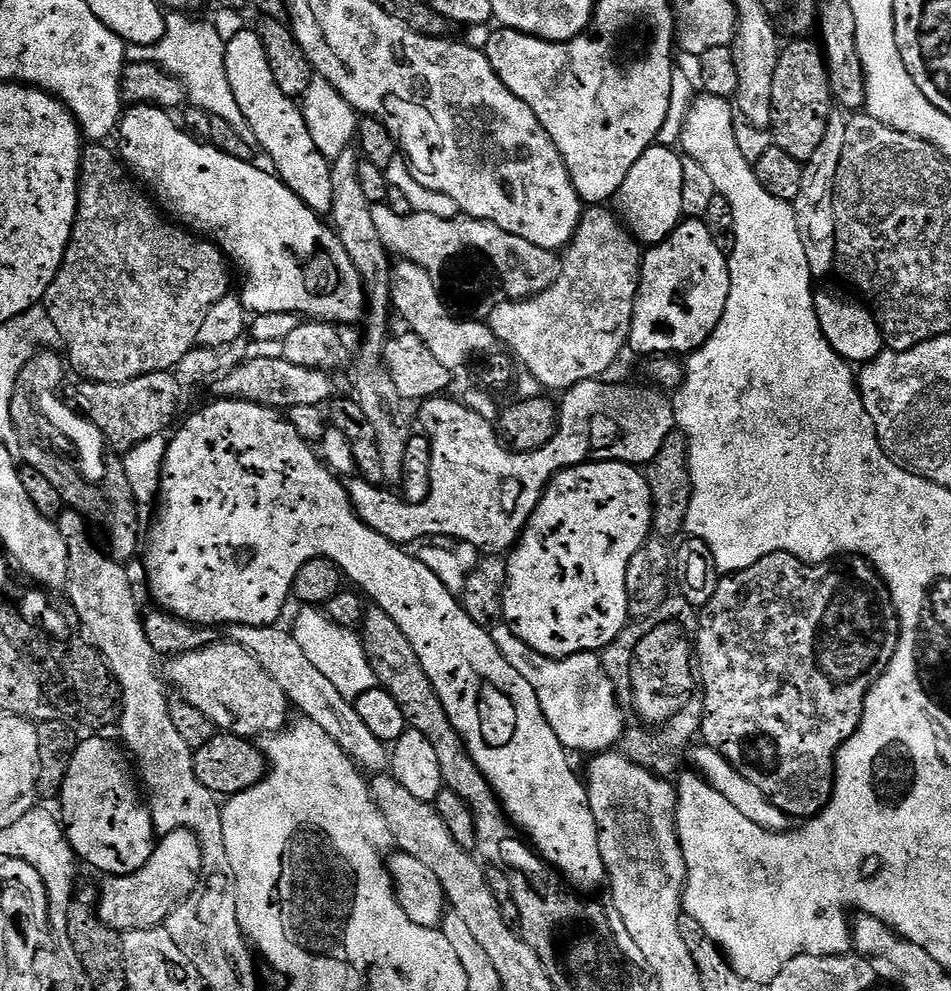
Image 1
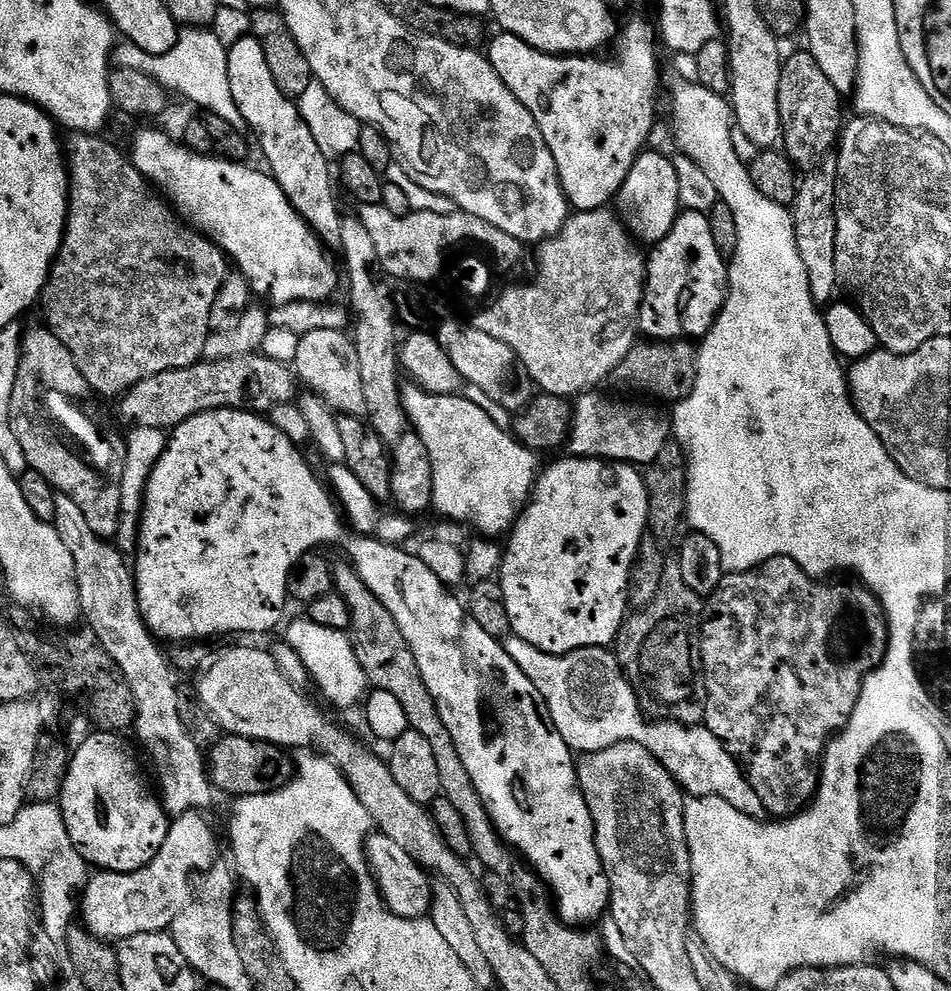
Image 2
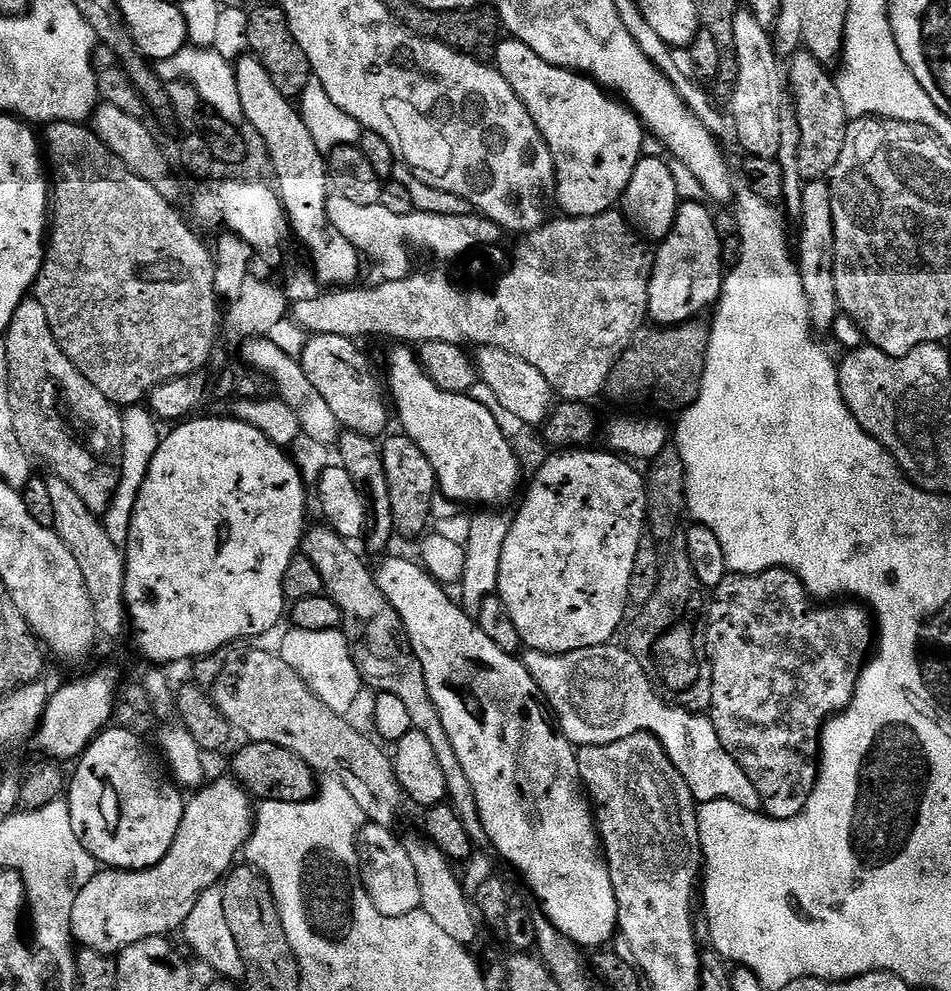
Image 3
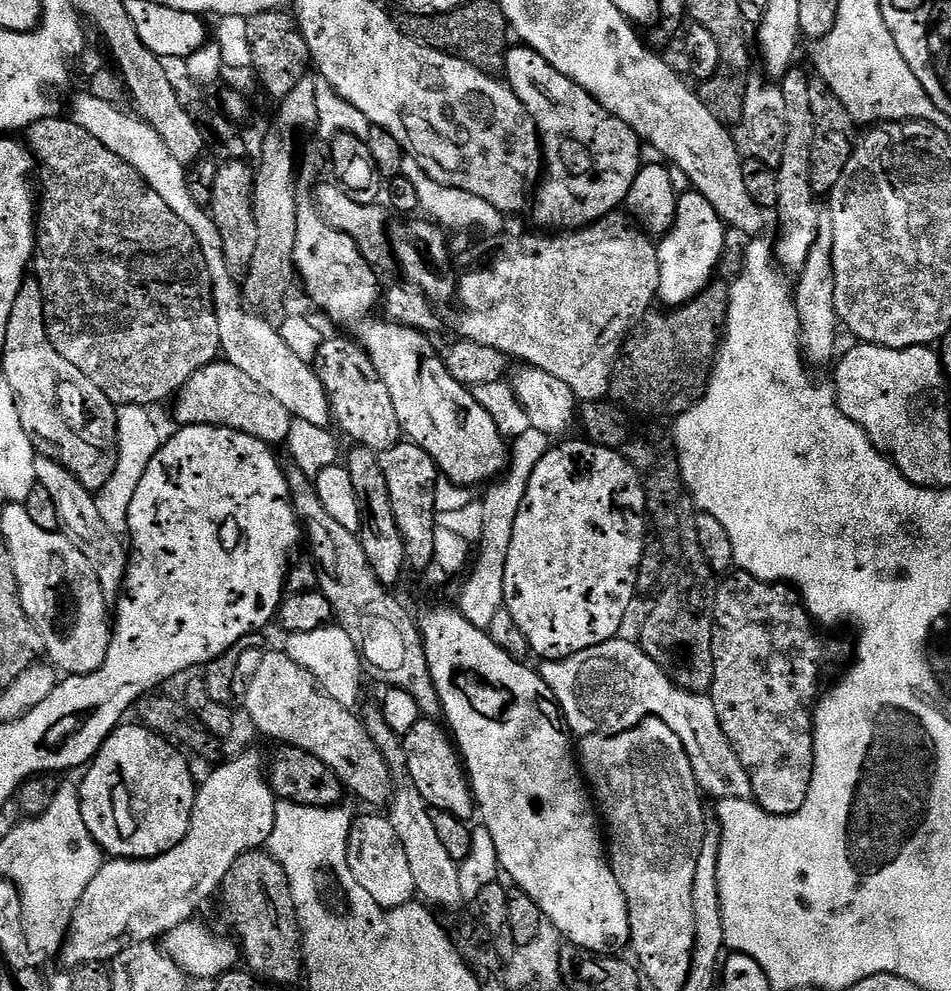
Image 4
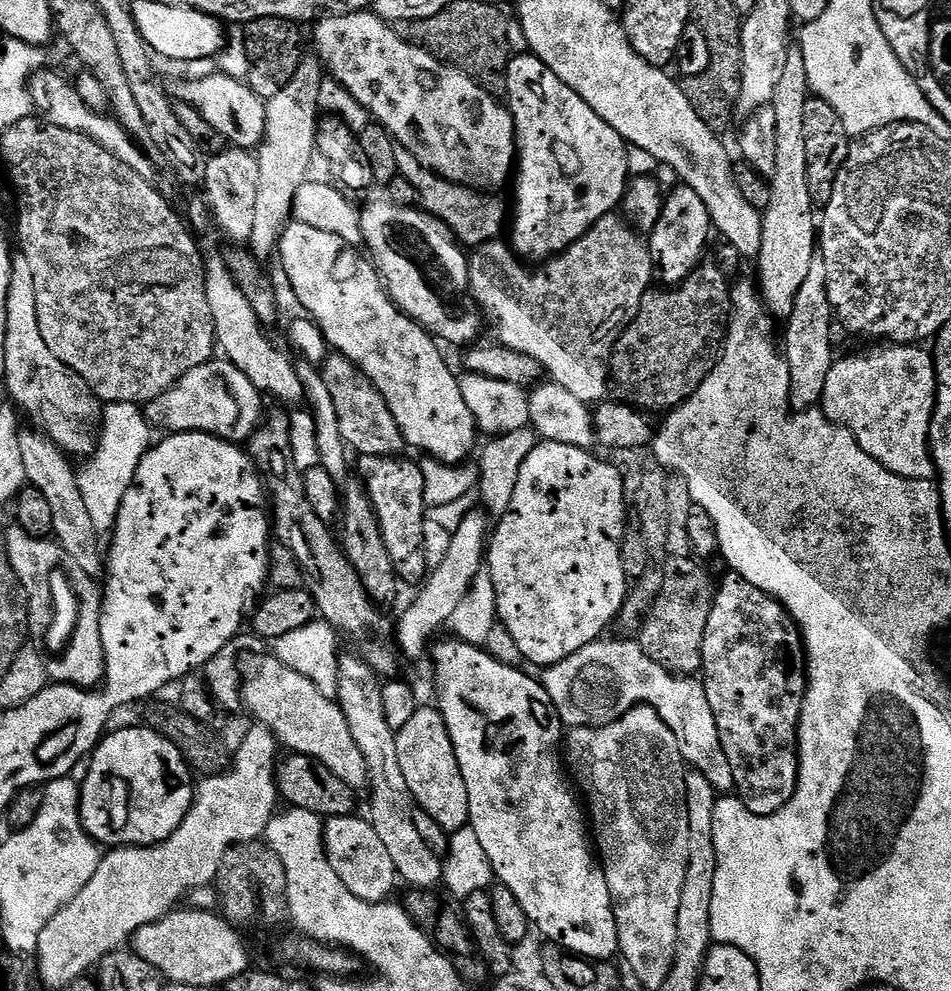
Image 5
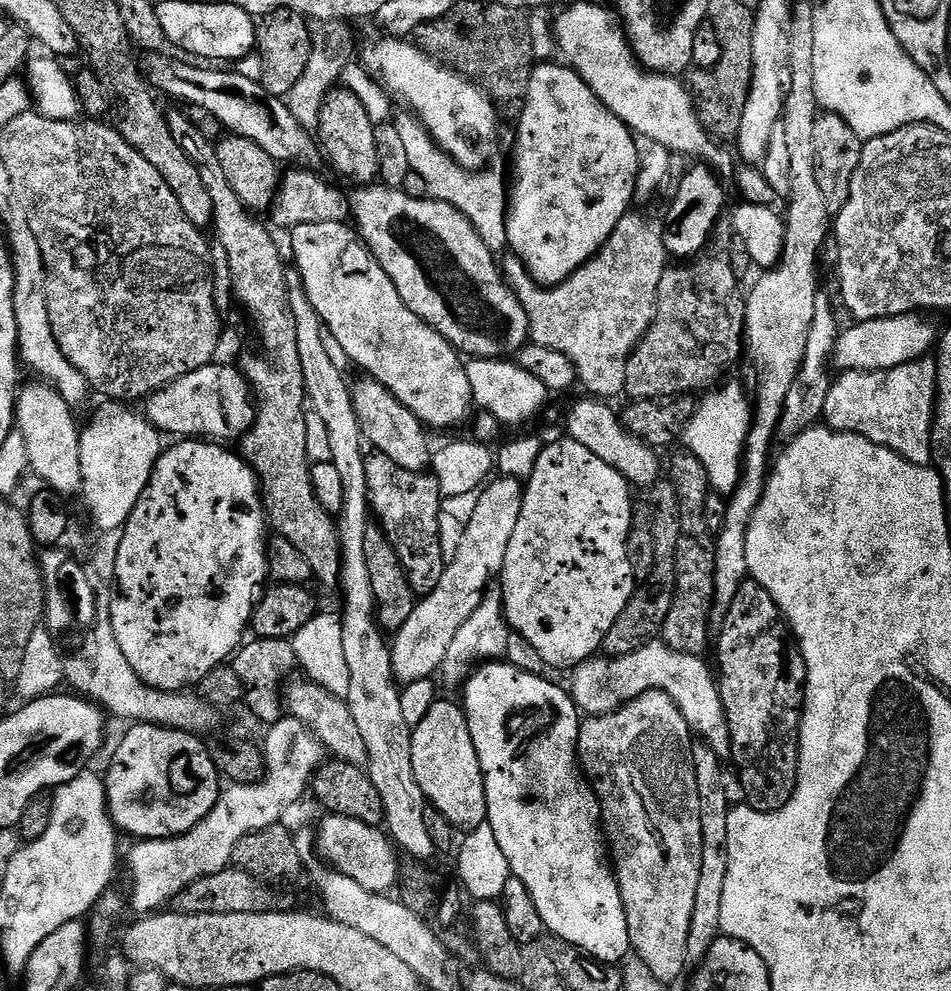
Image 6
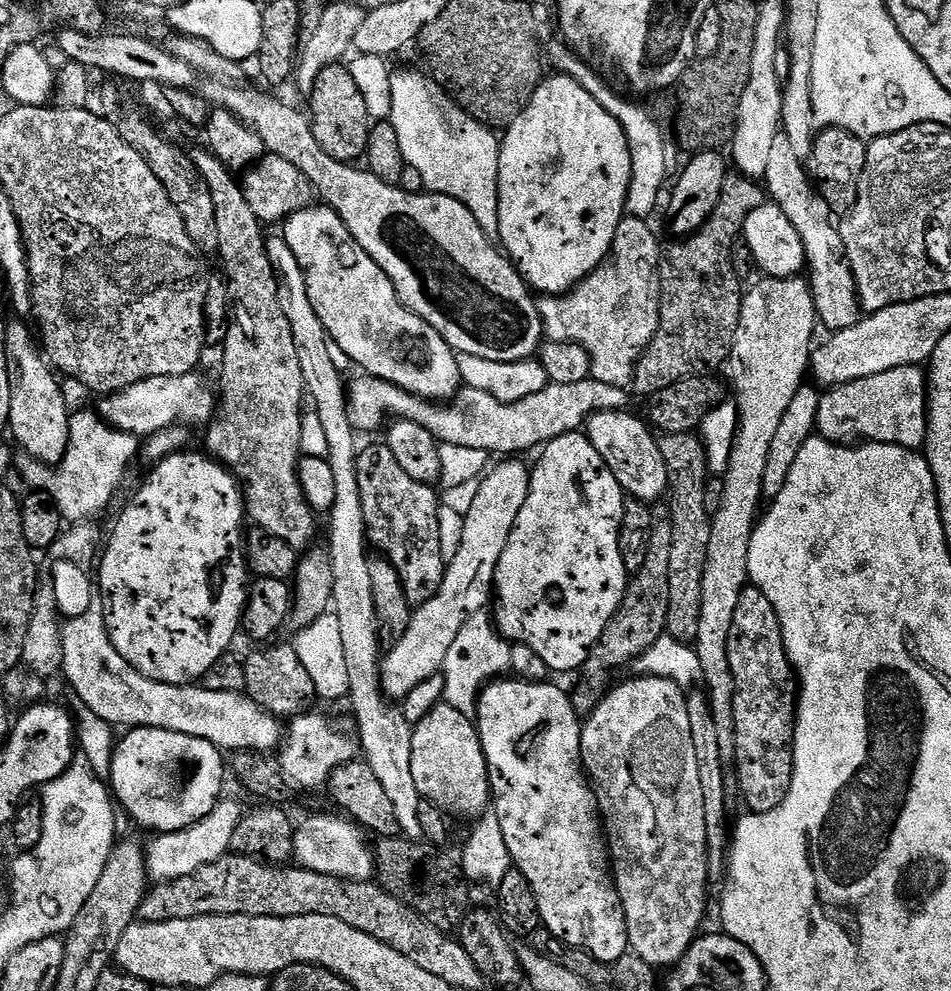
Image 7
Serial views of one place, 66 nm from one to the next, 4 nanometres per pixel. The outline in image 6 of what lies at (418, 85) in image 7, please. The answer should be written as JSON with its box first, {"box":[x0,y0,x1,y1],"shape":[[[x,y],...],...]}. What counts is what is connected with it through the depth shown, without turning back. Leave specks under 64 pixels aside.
{"box":[394,113,508,222],"shape":[[[405,113],[398,118],[396,116],[394,123],[402,137],[410,169],[416,176],[418,174],[422,178],[425,188],[423,191],[427,197],[452,204],[472,222],[476,216],[480,216],[480,208],[488,204],[488,196],[503,196],[508,192],[508,182],[507,179],[504,180],[500,165],[494,162],[480,171],[461,167],[455,159],[434,143],[415,115]]]}

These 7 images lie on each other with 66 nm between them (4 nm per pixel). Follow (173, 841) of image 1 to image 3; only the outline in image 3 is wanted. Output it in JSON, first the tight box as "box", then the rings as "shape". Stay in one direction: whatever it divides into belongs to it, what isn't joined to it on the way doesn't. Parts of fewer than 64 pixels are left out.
{"box":[72,779,254,957],"shape":[[[235,779],[216,780],[205,783],[195,793],[196,796],[184,805],[182,826],[174,838],[174,846],[153,868],[143,868],[140,872],[125,872],[123,870],[100,870],[90,878],[74,902],[72,918],[72,939],[81,949],[93,948],[103,955],[115,957],[122,950],[134,946],[134,942],[142,942],[155,936],[167,937],[168,932],[183,929],[190,910],[201,899],[207,888],[221,883],[230,869],[237,863],[236,855],[241,855],[242,849],[252,835],[254,823],[254,800]]]}

